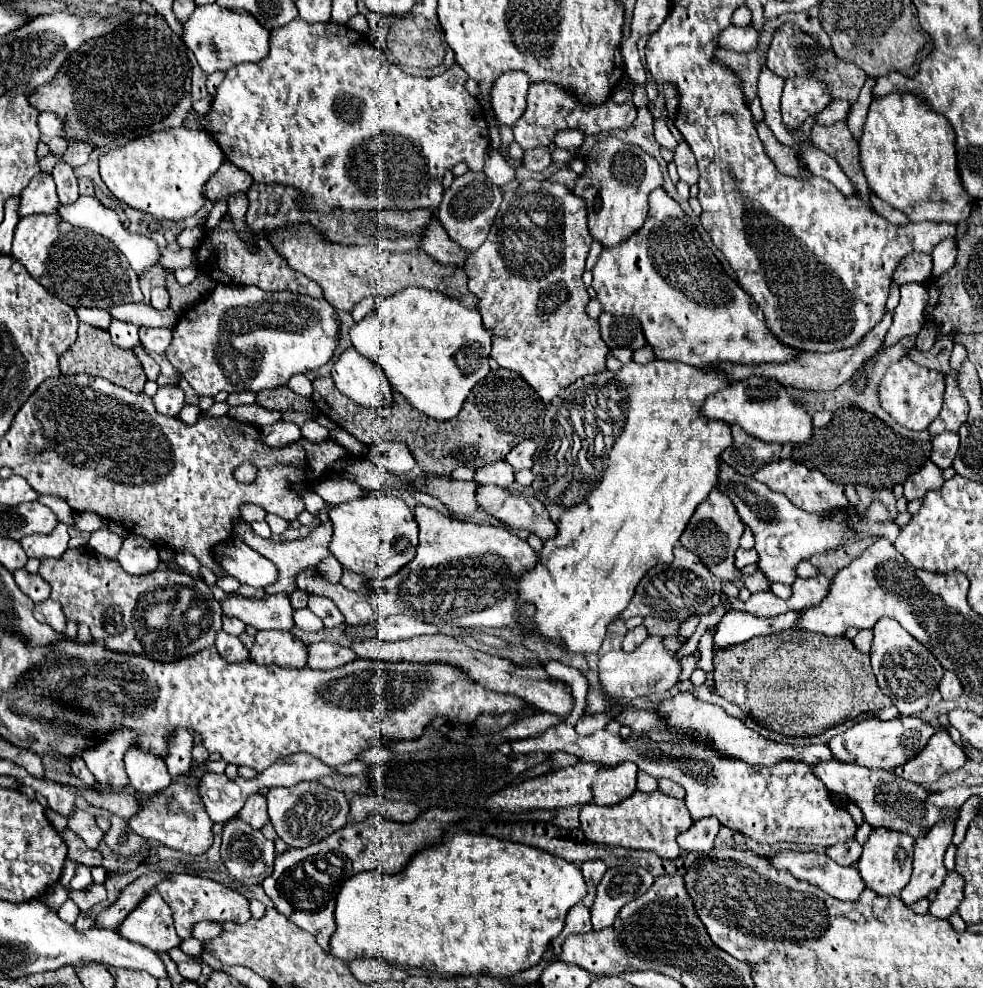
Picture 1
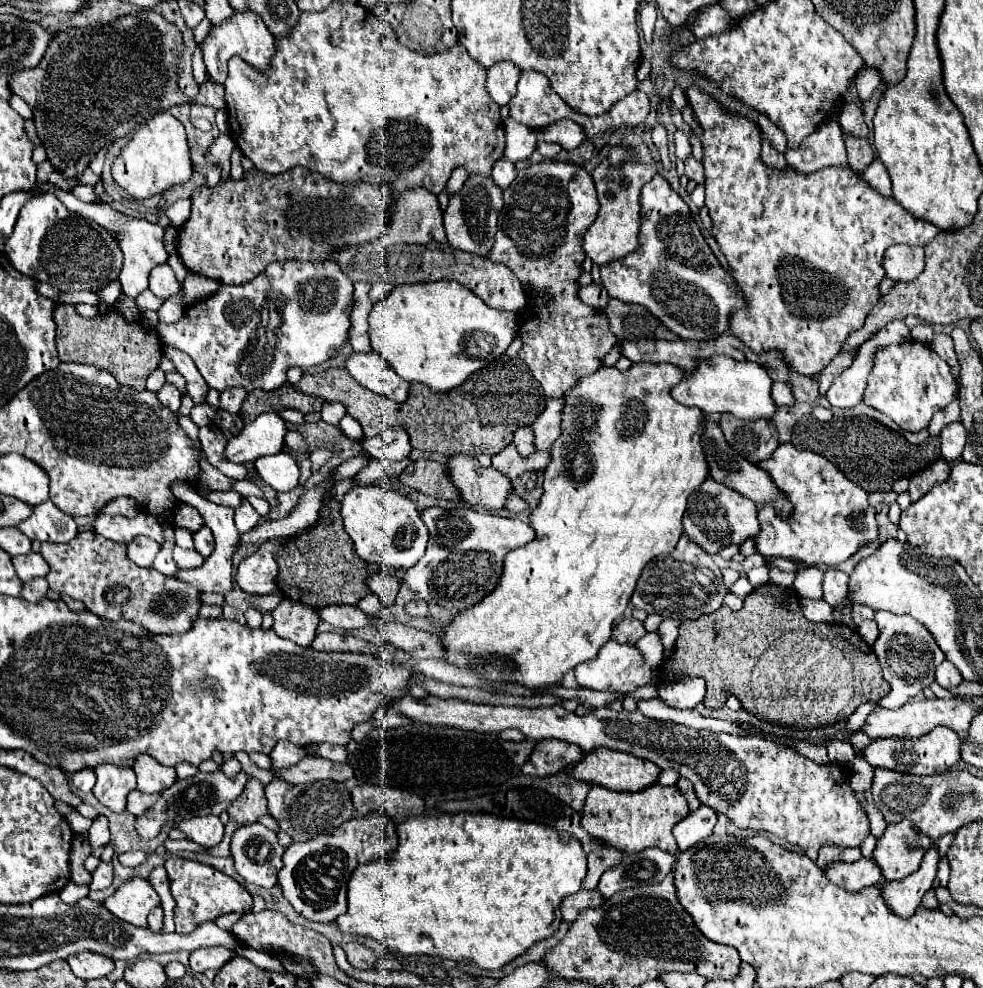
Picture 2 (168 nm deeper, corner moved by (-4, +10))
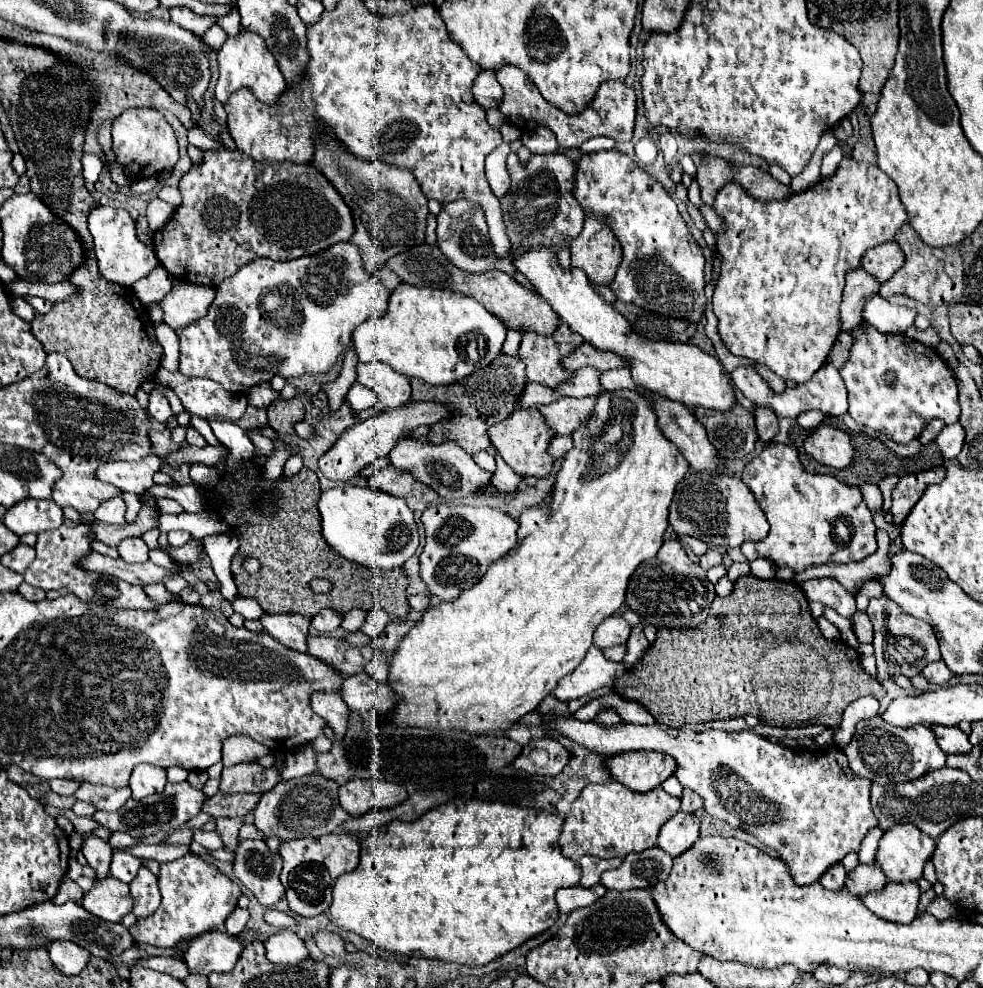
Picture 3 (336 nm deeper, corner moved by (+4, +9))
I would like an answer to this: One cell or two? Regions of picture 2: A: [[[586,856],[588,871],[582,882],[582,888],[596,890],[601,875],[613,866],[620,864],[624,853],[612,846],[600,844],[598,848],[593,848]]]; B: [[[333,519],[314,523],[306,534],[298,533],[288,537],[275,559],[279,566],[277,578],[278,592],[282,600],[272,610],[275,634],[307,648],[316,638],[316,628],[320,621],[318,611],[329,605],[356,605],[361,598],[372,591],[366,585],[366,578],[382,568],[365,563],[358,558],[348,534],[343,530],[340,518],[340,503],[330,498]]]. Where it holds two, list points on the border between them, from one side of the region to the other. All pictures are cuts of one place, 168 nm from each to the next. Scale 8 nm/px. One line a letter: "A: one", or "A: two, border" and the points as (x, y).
A: one
B: two, border (282, 596), (304, 603), (317, 611)

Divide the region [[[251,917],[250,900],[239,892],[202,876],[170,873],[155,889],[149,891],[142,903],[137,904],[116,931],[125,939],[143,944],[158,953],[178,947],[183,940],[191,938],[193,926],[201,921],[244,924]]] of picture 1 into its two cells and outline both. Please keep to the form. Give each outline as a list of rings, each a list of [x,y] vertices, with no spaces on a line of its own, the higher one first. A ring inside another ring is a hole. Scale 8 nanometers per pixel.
[[[170,873],[168,877],[155,886],[155,889],[169,906],[175,931],[177,931],[181,941],[191,938],[193,936],[193,926],[201,921],[244,924],[252,917],[250,900],[247,900],[239,892],[209,878],[186,873]]]
[[[156,889],[149,891],[116,931],[125,939],[143,944],[156,953],[169,951],[182,943],[175,931],[171,910]]]

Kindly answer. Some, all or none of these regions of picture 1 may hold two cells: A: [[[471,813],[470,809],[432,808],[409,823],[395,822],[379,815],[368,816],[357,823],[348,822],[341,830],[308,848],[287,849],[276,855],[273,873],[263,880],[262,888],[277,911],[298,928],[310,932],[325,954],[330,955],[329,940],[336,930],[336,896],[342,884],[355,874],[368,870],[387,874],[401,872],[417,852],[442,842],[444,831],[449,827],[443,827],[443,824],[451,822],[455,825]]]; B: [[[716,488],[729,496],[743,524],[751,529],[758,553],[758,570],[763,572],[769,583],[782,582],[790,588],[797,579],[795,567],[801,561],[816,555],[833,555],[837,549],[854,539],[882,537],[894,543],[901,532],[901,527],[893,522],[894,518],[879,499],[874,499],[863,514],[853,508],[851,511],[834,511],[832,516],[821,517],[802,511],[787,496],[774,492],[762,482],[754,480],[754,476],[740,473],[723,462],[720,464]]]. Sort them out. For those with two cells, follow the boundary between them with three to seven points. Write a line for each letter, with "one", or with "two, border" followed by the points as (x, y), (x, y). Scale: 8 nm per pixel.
A: one
B: one

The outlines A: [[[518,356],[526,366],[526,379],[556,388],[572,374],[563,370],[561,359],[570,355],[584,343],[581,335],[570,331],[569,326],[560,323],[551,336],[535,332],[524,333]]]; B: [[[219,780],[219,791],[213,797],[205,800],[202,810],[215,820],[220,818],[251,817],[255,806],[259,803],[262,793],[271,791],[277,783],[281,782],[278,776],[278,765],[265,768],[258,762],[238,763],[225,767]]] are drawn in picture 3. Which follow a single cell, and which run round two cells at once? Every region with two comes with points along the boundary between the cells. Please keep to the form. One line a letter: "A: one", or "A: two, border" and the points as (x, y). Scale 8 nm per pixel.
A: one
B: two, border (219, 791), (227, 793), (251, 791), (261, 794)

